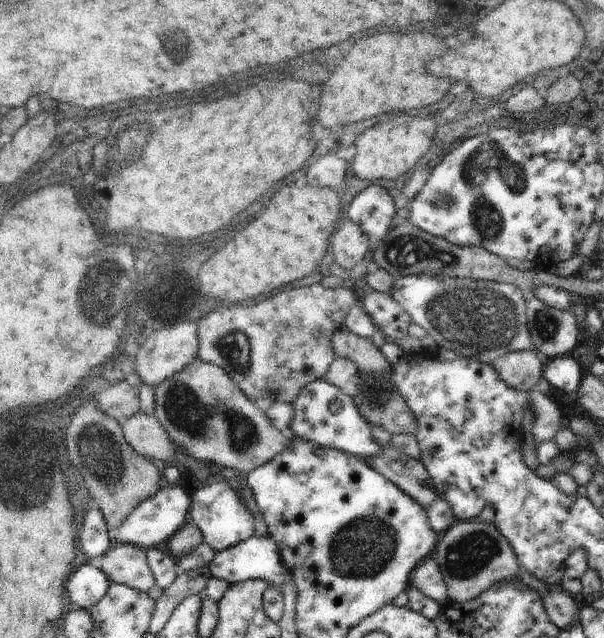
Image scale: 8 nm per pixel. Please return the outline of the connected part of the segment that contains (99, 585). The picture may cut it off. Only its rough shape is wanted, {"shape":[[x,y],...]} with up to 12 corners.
{"shape":[[86,562],[68,578],[66,592],[80,610],[104,598],[112,582]]}

